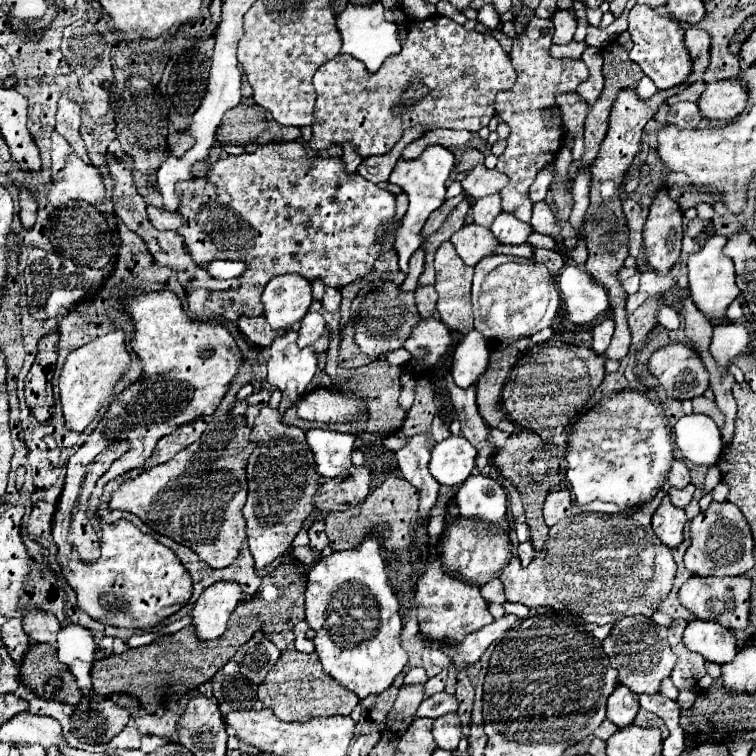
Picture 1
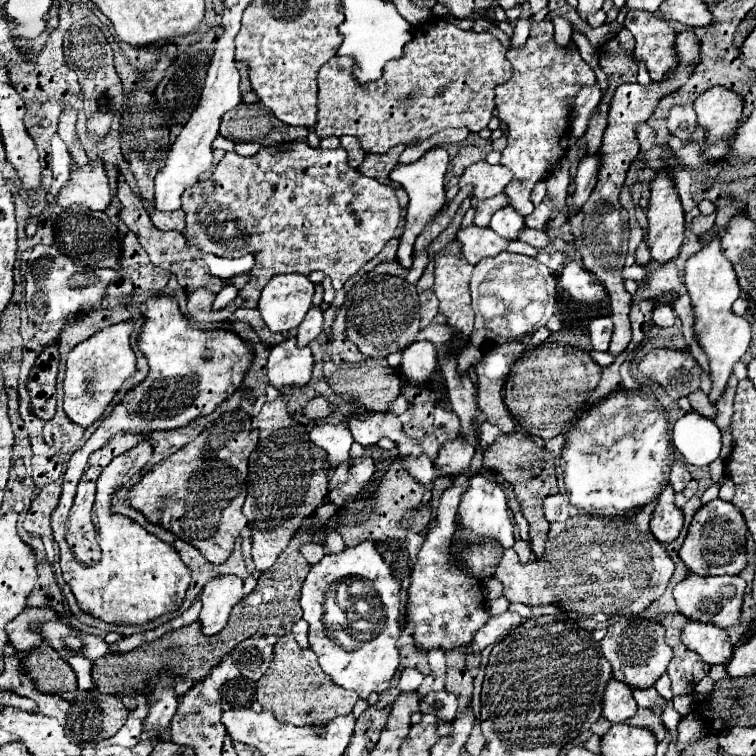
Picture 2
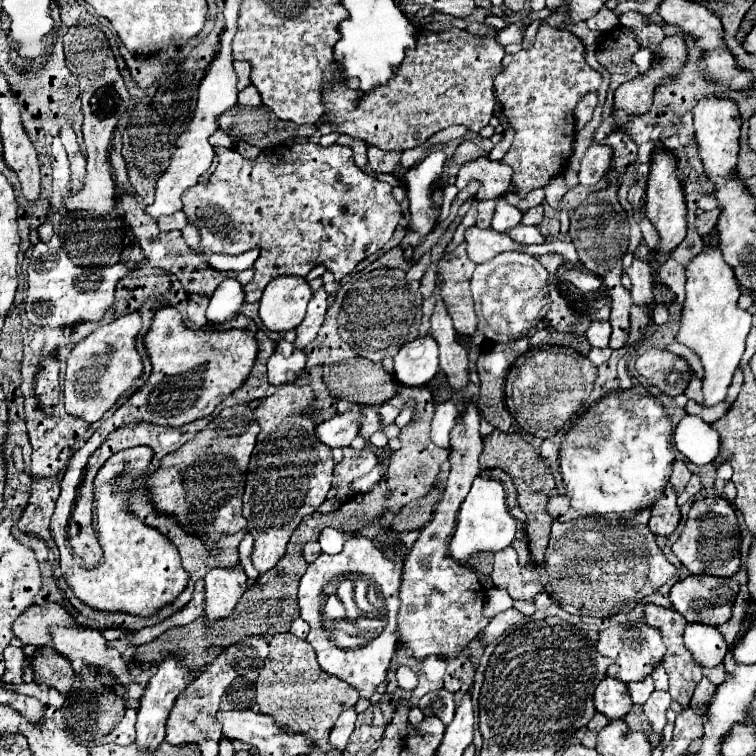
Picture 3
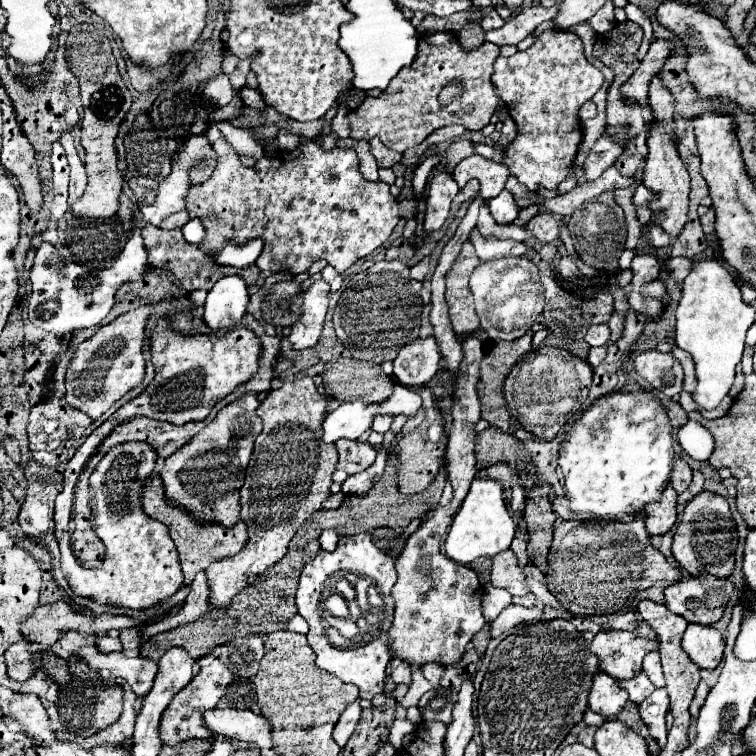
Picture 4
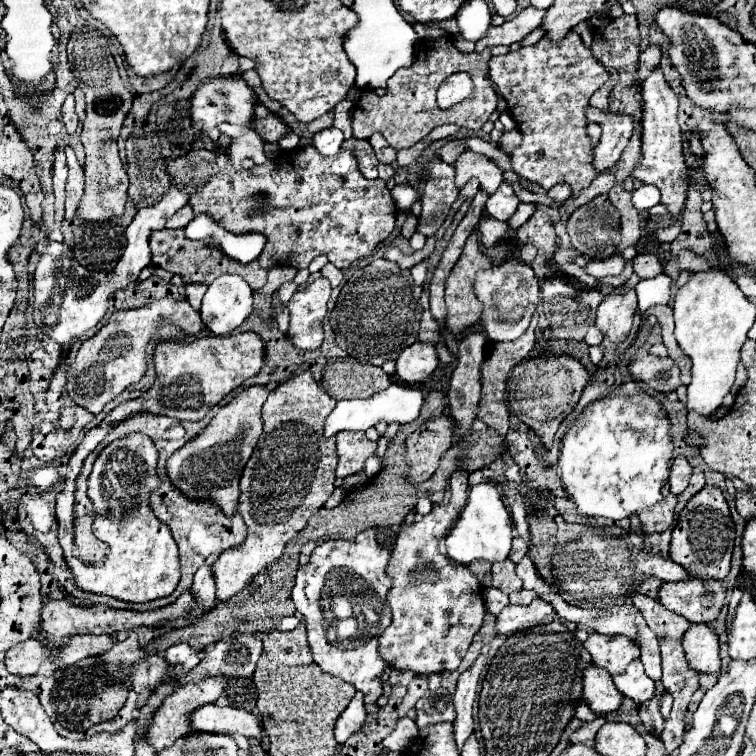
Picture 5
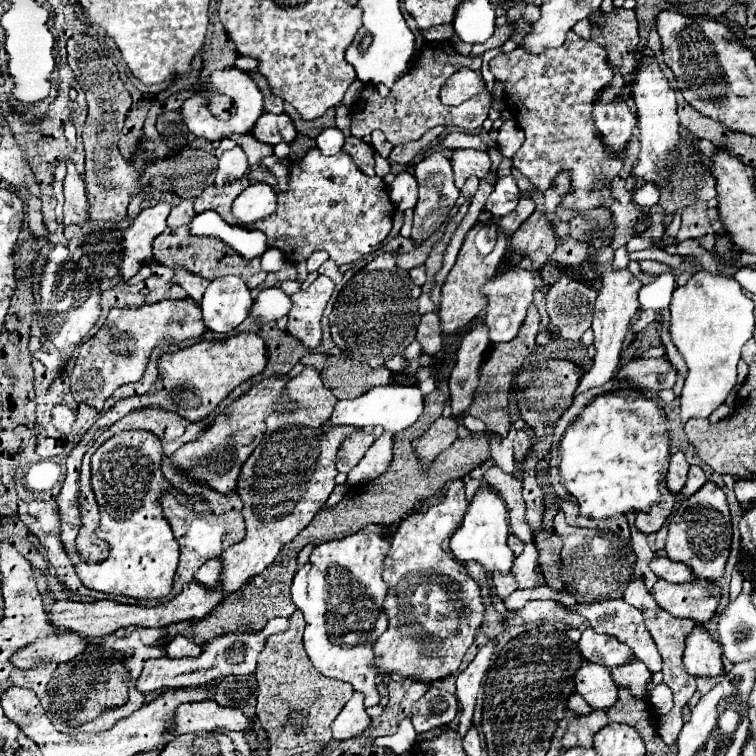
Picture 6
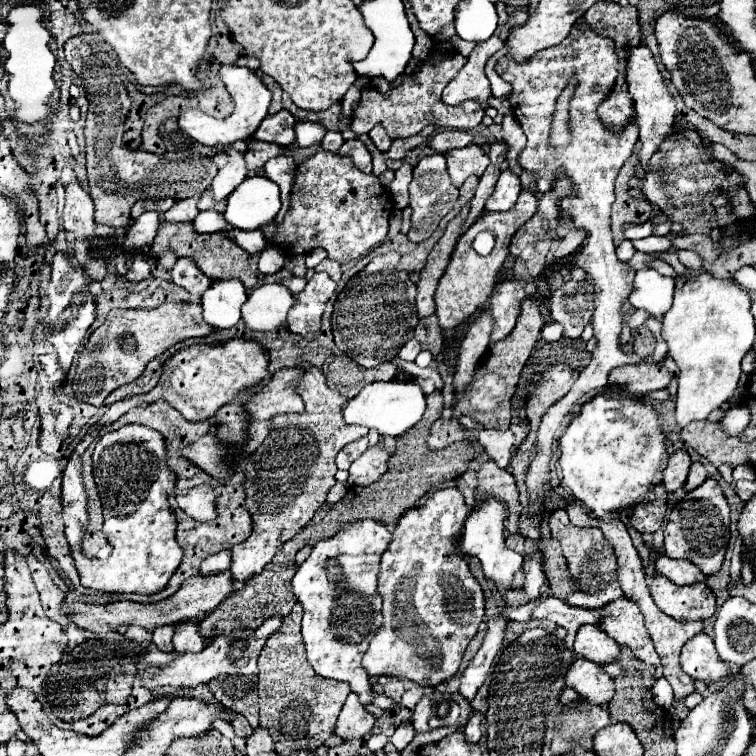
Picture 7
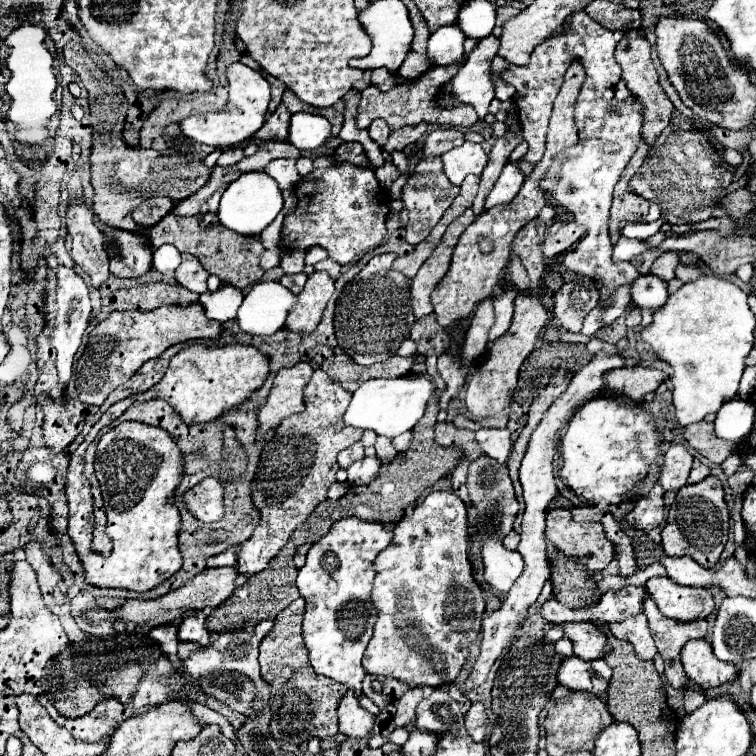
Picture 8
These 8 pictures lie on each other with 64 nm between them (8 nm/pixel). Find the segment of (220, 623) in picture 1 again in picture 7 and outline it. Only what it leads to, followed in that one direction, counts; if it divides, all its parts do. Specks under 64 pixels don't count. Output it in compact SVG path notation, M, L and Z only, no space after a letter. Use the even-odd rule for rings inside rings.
M308 368L298 384L298 394L306 410L302 414L282 414L272 420L270 434L254 452L254 460L246 470L246 506L254 518L248 540L232 548L230 572L234 580L248 580L264 570L284 542L294 538L298 530L326 502L328 490L336 484L336 454L350 442L368 434L366 428L348 426L342 420L342 408L348 398L326 384L326 376L318 368Z

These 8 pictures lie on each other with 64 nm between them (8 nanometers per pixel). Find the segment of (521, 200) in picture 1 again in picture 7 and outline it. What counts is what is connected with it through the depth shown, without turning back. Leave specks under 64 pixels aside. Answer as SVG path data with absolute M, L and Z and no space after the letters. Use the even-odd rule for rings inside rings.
M574 24L568 38L556 46L544 48L532 56L532 60L526 60L524 64L516 64L514 60L506 60L502 56L496 64L496 72L512 84L512 94L508 98L512 112L516 120L520 122L528 144L524 152L520 154L518 162L522 168L536 172L536 188L538 192L548 192L554 188L554 182L558 180L558 172L562 170L566 178L574 186L572 196L560 198L560 208L570 212L574 226L582 226L588 236L582 248L570 258L576 268L582 268L588 278L594 282L594 338L598 340L598 346L592 352L592 362L580 372L578 380L570 388L570 392L560 398L556 404L548 408L548 412L542 416L538 438L534 444L534 456L526 470L526 490L530 498L530 518L534 520L534 526L540 528L540 508L544 506L546 494L550 488L550 456L552 456L552 442L554 434L564 420L566 414L570 414L572 406L588 392L600 392L606 386L608 372L616 366L635 364L645 357L636 353L626 354L620 350L618 334L622 330L622 314L620 306L628 300L632 292L634 282L634 270L630 264L624 264L616 260L614 244L610 236L610 206L614 202L614 180L624 166L624 162L632 156L634 144L638 142L638 124L636 118L632 118L622 130L608 128L600 116L596 116L596 108L610 96L616 76L618 76L618 56L616 46L610 38L596 36L596 32L590 28L590 24ZM570 74L576 74L578 88L574 92L572 104L570 104L570 128L572 128L572 142L566 148L548 148L548 134L550 134L550 118L554 112L554 102L560 96L562 88L568 84Z

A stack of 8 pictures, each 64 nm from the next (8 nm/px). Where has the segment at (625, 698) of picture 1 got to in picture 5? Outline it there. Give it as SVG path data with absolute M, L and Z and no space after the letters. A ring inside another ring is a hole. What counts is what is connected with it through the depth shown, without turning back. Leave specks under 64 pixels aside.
M590 664L584 670L582 686L582 698L596 714L608 714L622 704L622 692L616 690L612 676L596 664Z

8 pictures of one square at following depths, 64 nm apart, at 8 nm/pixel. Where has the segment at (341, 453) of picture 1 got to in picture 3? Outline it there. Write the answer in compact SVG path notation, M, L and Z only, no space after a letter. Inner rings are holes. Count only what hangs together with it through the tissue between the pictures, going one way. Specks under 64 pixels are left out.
M358 410L338 412L334 418L324 420L316 428L316 436L320 442L324 442L330 448L342 448L360 434L362 422L364 422L364 416Z

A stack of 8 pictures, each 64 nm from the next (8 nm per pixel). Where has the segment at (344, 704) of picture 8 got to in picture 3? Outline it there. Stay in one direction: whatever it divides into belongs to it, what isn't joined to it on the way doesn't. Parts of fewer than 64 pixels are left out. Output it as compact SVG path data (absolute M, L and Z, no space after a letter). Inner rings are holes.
M348 708L348 710L344 710L344 712L340 714L340 718L336 720L336 724L334 724L332 732L330 732L330 744L332 744L334 748L338 748L338 750L344 750L344 748L346 748L348 738L350 738L350 734L352 734L352 730L354 730L356 716L358 716L358 712L356 712L354 708Z

